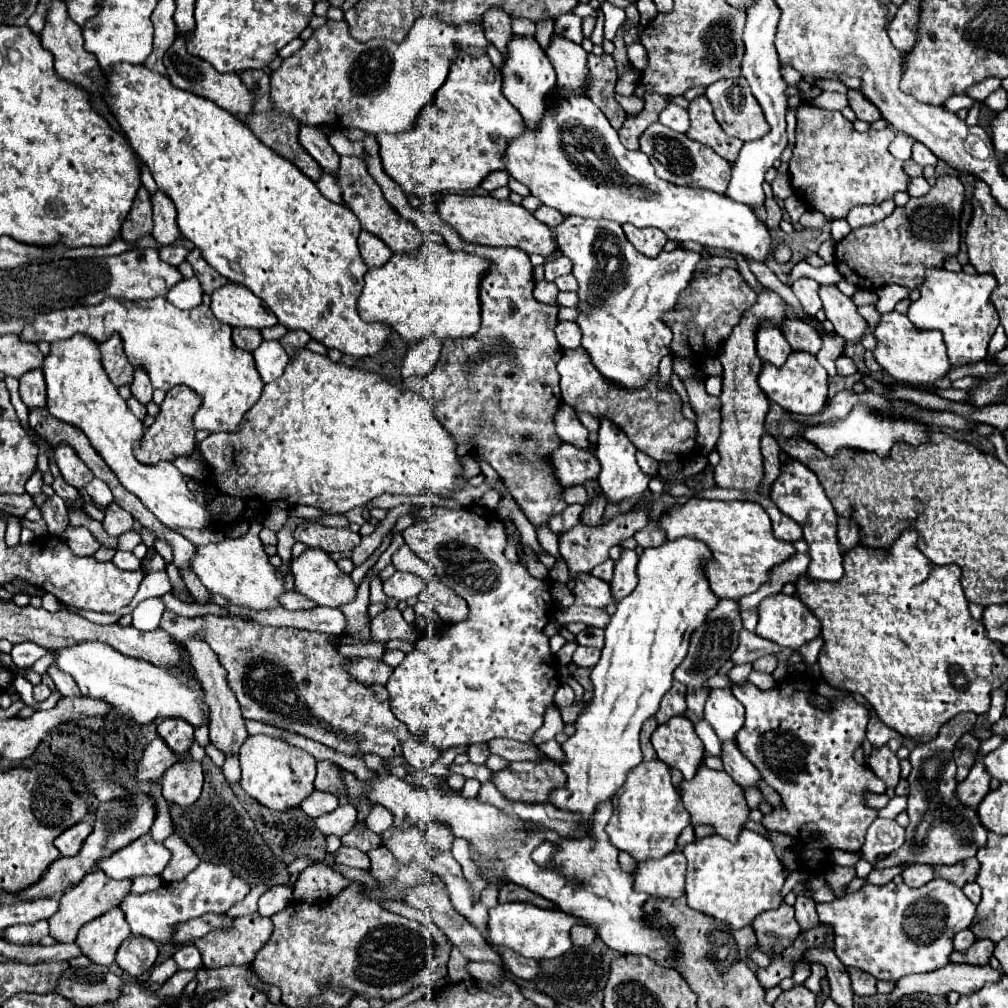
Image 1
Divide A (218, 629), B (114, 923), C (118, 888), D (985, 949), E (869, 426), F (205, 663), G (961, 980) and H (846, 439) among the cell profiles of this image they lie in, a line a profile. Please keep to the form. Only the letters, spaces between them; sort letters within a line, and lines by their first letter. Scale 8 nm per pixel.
A
B
C
D
E H
F
G

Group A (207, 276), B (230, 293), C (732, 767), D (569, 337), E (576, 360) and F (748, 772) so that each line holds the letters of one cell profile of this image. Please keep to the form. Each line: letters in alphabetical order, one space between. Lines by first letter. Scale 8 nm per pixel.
A
B
C F
D
E

